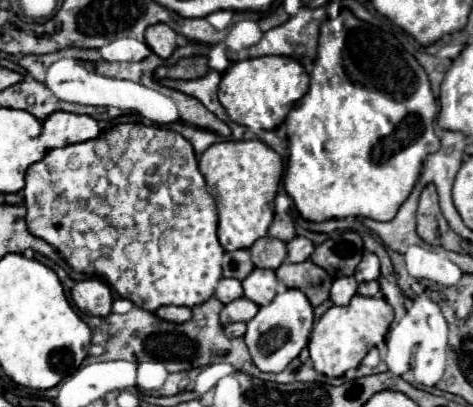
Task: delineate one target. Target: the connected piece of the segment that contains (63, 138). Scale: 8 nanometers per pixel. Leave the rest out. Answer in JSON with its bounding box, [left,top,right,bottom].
[40,112,100,150]

